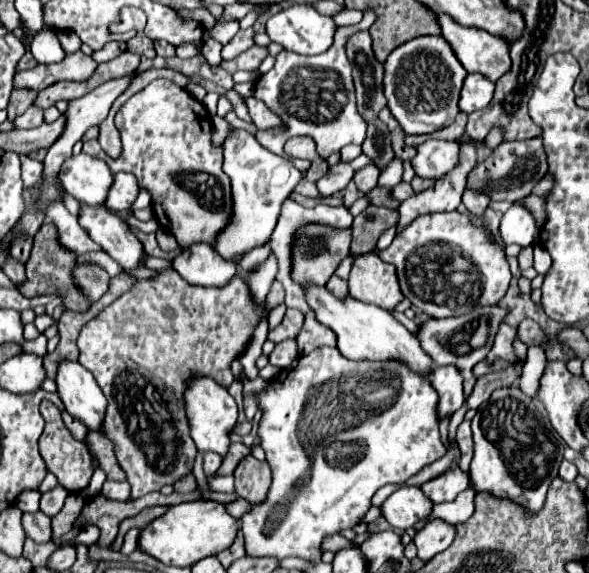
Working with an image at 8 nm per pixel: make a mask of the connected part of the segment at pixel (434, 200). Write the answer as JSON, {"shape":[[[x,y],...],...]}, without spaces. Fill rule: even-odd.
{"shape":[[[460,143],[458,165],[440,179],[436,179],[436,183],[430,189],[412,195],[400,205],[398,231],[404,225],[408,225],[408,221],[414,221],[418,215],[456,211],[458,205],[462,203],[462,191],[466,189],[466,179],[468,173],[474,169],[476,159],[478,159],[476,147],[472,143]]]}

